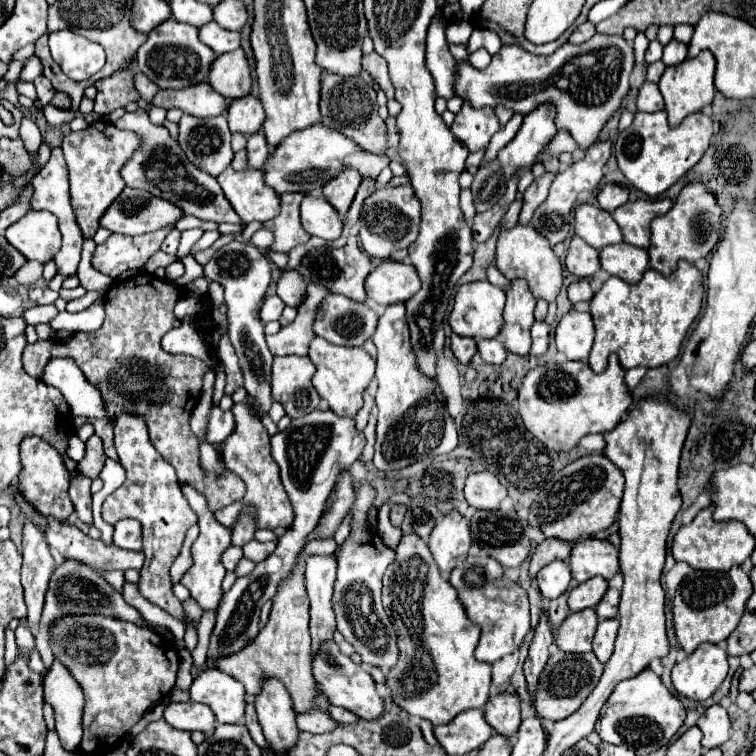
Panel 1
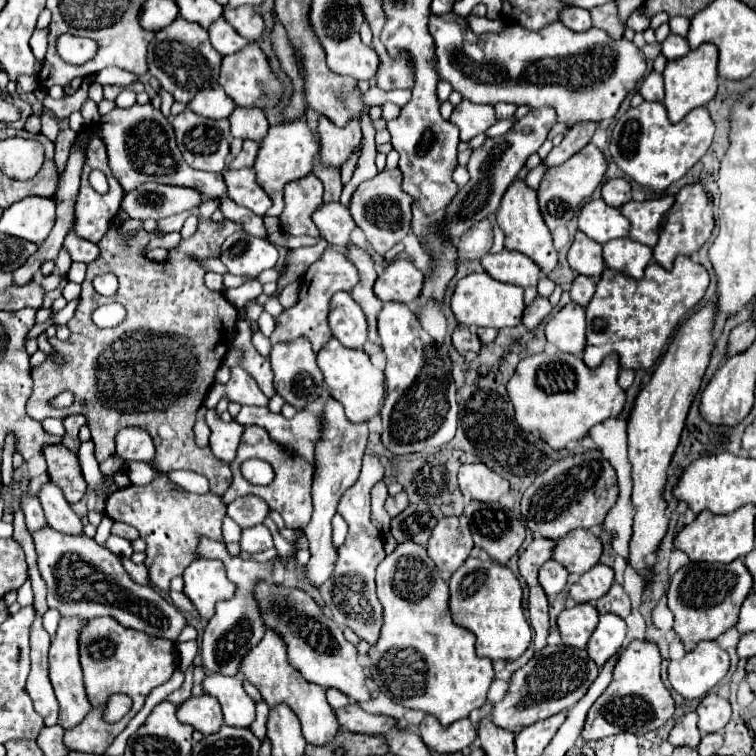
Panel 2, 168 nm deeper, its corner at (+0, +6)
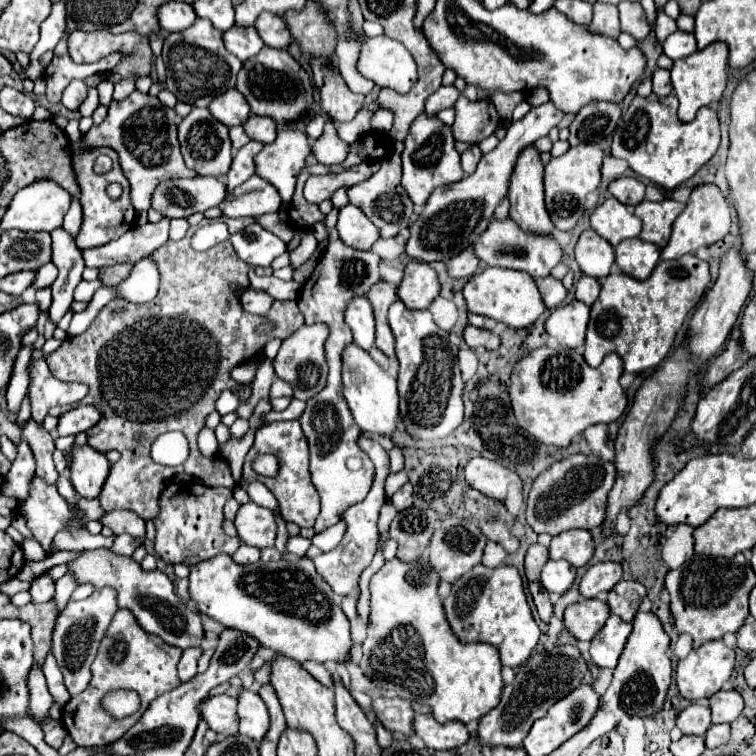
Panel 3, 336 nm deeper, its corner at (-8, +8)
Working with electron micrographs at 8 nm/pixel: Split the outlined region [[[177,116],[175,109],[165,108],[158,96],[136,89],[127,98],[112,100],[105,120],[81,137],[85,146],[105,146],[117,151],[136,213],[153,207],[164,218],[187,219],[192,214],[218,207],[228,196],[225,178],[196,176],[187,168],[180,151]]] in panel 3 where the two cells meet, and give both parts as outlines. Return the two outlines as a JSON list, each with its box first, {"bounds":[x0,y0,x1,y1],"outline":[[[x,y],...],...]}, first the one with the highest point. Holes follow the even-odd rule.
[{"bounds":[81,89,196,213],"outline":[[[136,89],[127,98],[112,100],[105,120],[92,126],[81,137],[85,146],[105,146],[117,151],[120,168],[130,185],[130,200],[136,213],[151,209],[152,192],[163,181],[196,176],[187,168],[180,151],[177,116],[175,109],[165,108],[158,96]]]},{"bounds":[152,176,228,218],"outline":[[[194,176],[166,180],[154,188],[152,207],[164,218],[185,218],[219,206],[228,196],[226,179]]]}]

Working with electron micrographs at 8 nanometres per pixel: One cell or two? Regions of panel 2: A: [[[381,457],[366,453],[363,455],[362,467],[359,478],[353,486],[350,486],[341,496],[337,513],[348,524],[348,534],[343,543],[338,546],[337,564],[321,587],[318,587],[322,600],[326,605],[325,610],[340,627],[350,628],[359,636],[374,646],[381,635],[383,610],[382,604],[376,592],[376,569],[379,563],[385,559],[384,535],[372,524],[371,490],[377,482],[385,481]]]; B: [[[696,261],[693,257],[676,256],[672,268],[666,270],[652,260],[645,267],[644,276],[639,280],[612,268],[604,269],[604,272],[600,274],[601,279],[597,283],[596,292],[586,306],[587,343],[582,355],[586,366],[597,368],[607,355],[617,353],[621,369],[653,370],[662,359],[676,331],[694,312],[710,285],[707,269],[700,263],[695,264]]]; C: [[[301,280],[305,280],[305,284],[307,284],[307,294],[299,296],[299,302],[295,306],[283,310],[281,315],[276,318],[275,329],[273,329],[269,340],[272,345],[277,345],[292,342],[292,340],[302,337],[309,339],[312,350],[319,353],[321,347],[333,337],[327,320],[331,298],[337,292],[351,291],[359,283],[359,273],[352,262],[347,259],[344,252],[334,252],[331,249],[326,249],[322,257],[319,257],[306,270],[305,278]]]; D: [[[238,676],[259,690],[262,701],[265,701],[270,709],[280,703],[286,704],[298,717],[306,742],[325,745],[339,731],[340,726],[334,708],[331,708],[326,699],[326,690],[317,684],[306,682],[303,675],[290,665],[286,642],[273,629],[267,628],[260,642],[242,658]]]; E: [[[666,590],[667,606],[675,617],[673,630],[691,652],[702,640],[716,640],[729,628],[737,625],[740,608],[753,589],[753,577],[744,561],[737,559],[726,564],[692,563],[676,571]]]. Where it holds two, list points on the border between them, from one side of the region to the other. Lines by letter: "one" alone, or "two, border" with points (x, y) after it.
A: one
B: one
C: one
D: one
E: one

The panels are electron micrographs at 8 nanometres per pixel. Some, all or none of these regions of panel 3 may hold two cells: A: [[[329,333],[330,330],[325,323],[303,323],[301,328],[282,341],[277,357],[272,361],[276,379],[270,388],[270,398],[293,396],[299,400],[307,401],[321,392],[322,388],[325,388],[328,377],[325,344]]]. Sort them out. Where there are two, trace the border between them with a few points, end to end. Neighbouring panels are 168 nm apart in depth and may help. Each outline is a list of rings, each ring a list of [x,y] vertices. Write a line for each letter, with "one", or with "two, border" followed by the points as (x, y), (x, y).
A: two, border (276, 377), (278, 376), (289, 385), (293, 395)

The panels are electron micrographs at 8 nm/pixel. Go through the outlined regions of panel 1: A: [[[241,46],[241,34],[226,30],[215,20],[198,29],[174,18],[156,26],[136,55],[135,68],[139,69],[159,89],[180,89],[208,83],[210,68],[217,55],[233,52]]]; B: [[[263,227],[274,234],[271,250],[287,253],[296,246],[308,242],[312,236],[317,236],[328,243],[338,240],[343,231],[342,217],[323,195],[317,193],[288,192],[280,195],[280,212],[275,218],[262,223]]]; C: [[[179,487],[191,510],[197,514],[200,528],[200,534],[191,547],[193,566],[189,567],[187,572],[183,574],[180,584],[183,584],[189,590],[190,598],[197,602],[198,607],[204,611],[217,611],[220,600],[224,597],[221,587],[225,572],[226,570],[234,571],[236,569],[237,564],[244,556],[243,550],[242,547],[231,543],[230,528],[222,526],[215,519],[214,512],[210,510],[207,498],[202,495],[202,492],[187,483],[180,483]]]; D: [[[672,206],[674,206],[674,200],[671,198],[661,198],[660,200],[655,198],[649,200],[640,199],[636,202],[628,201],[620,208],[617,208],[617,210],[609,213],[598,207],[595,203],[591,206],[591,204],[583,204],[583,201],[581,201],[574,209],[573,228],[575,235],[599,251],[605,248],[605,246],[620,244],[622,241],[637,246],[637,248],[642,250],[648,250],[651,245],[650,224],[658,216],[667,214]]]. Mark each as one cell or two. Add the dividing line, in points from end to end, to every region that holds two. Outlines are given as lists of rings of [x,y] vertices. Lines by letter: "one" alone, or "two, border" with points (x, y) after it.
A: two, border (198, 29), (199, 38), (216, 55)
B: two, border (306, 193), (299, 206), (299, 219), (302, 227), (310, 235)
C: two, border (230, 542), (220, 556), (220, 562), (226, 569)
D: two, border (612, 213), (614, 221), (622, 231), (623, 240)

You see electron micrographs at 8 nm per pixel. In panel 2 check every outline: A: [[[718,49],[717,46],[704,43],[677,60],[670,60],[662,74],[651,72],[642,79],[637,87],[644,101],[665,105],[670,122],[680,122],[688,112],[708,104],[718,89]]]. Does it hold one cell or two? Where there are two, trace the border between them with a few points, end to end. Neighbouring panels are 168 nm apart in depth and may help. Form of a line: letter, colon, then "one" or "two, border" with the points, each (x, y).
A: two, border (662, 74), (664, 94), (662, 102)

